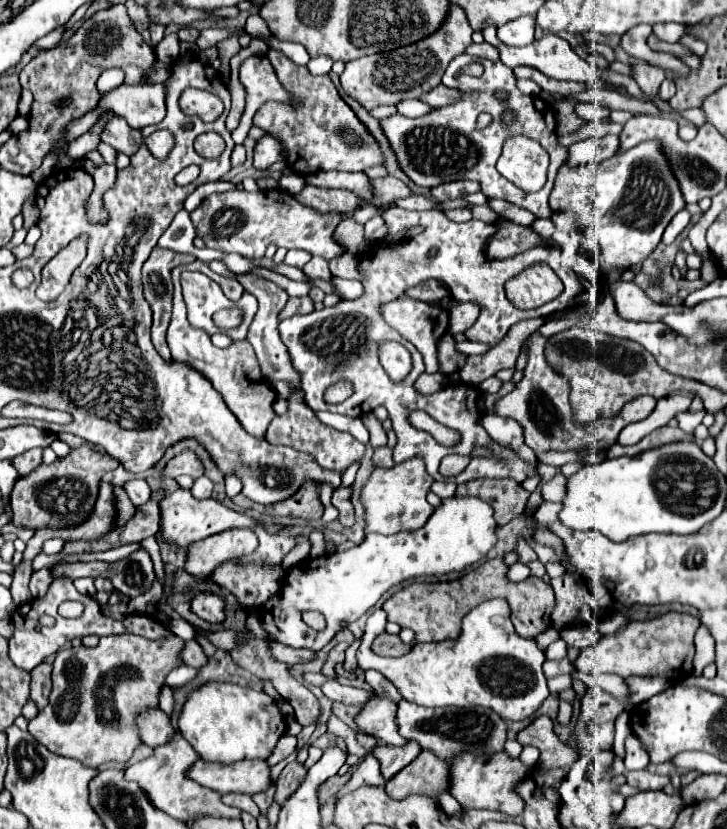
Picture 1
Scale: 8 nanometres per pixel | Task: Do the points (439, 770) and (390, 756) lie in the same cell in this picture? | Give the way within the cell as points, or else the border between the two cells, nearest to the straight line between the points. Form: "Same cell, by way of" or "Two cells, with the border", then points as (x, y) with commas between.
Two cells, with the border (387, 782), (393, 779), (400, 771), (405, 770), (407, 766), (410, 766), (410, 763), (413, 763), (414, 759), (417, 759), (423, 750)

